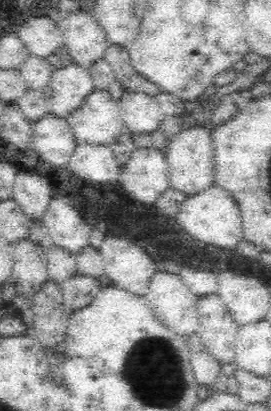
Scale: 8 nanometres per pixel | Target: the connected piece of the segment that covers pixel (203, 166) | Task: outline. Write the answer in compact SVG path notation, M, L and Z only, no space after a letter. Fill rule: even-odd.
M196 126L175 132L164 147L164 157L166 157L166 164L168 164L168 179L170 179L172 189L178 189L186 195L194 195L194 193L204 191L206 187L213 185L213 149L212 142L210 142L210 129Z

